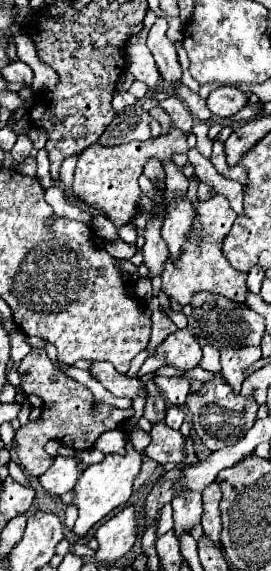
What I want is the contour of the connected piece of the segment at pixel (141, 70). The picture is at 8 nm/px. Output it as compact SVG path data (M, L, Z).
M142 29L140 33L140 43L136 43L134 47L126 48L126 69L134 75L135 79L146 83L148 87L154 87L160 79L160 73L158 73L158 67L152 59L152 53L148 51L146 47L146 35L148 35L148 29Z

